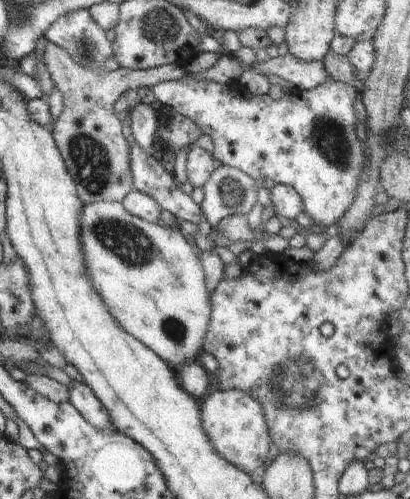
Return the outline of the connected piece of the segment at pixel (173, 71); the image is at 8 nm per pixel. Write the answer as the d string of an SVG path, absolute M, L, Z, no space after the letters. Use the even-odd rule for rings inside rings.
M49 41L43 50L43 59L54 86L63 96L63 111L55 122L51 136L81 202L84 205L103 201L120 203L134 190L134 184L129 168L129 146L123 137L122 120L117 119L115 114L115 102L127 90L181 80L187 76L188 70L175 62L144 71L127 68L95 70L95 66L81 66L81 62L75 62L65 48Z

